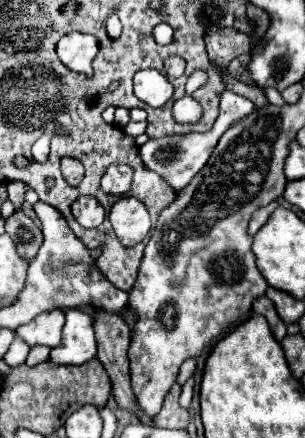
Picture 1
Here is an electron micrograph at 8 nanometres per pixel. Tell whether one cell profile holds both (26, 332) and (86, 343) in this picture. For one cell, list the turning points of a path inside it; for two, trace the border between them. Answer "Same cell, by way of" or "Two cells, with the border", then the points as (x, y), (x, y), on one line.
Two cells, with the border (51, 349), (61, 344), (61, 331), (65, 322), (65, 314), (63, 309)

